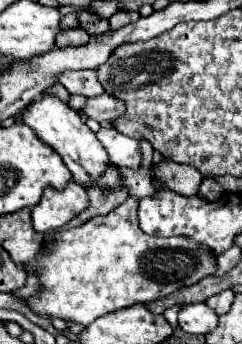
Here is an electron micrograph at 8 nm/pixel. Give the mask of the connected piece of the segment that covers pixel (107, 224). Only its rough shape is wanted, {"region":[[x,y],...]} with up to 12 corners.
{"region":[[131,196],[57,232],[25,270],[33,312],[89,326],[217,272]]}

